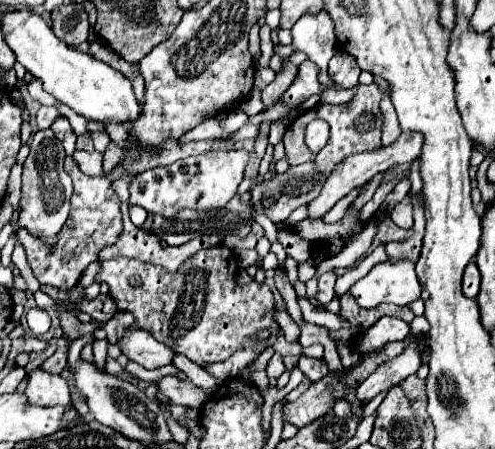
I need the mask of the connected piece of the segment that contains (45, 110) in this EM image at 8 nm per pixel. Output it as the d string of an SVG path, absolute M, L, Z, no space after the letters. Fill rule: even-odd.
M41 106L39 112L37 112L37 116L35 116L35 122L43 130L43 128L49 128L51 126L51 122L53 122L55 116L59 116L59 110L57 108L53 108L53 106Z

